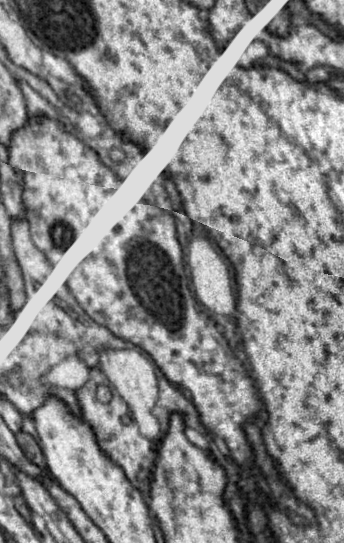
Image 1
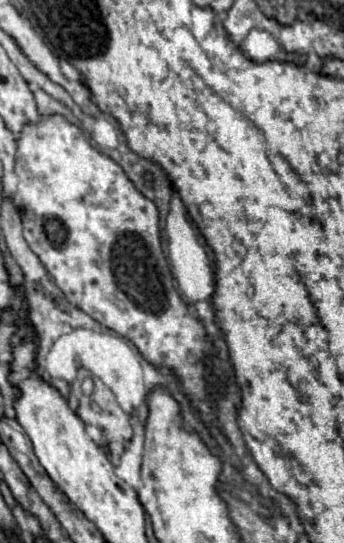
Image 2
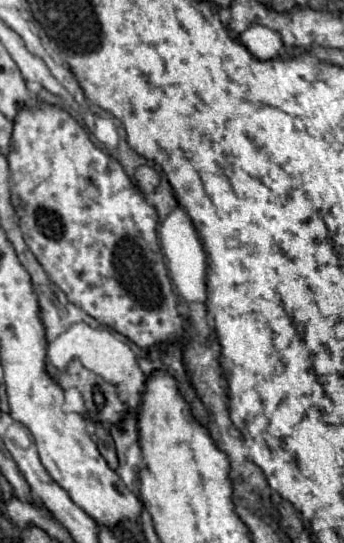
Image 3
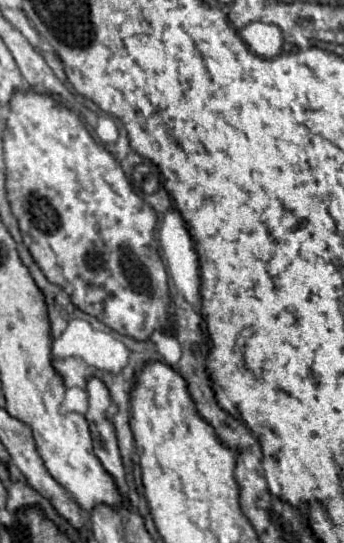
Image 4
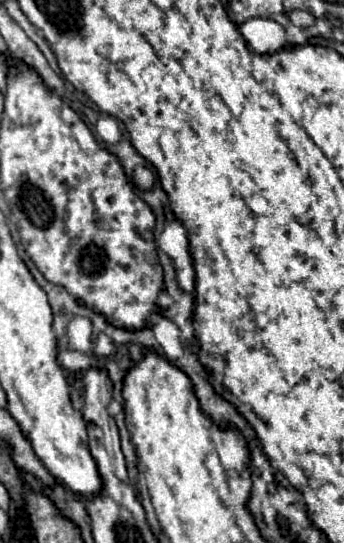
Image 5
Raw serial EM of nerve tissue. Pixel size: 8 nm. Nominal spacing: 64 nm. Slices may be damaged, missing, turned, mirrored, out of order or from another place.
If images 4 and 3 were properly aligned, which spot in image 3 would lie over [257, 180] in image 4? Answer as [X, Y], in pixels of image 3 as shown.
[257, 180]

